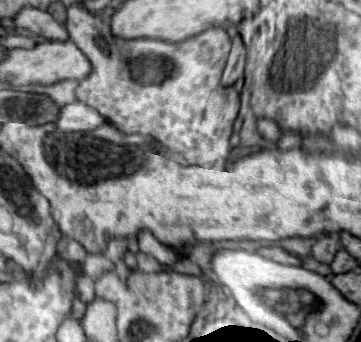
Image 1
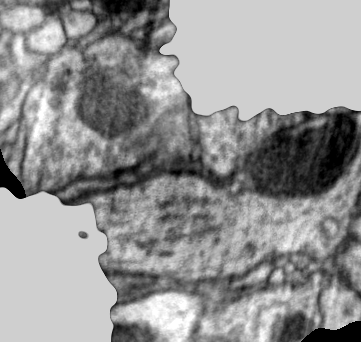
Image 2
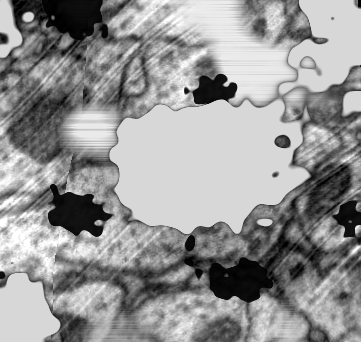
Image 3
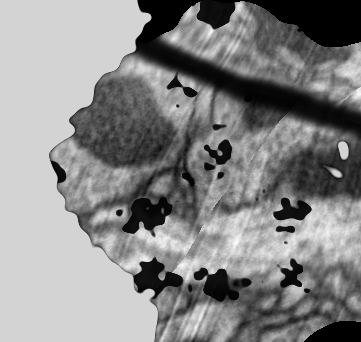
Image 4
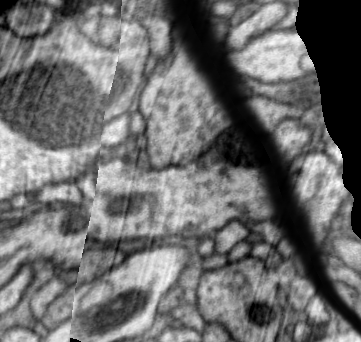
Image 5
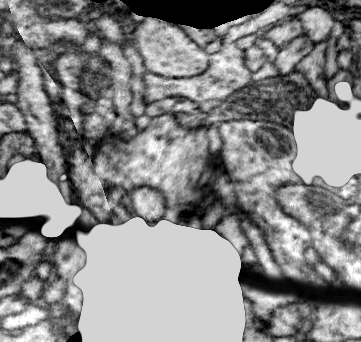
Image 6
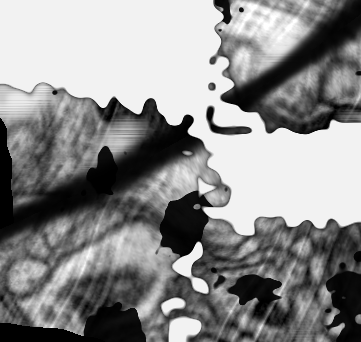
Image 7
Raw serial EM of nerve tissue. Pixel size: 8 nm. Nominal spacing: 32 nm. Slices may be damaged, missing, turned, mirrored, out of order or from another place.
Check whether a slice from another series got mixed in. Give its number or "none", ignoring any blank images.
6

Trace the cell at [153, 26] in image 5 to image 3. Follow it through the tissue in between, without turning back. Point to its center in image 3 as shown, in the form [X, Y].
[135, 83]

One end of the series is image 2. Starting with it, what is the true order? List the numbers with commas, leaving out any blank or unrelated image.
2, 3, 1, 7, 4, 5

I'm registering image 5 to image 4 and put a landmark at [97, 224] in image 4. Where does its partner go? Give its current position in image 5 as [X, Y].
[46, 200]

